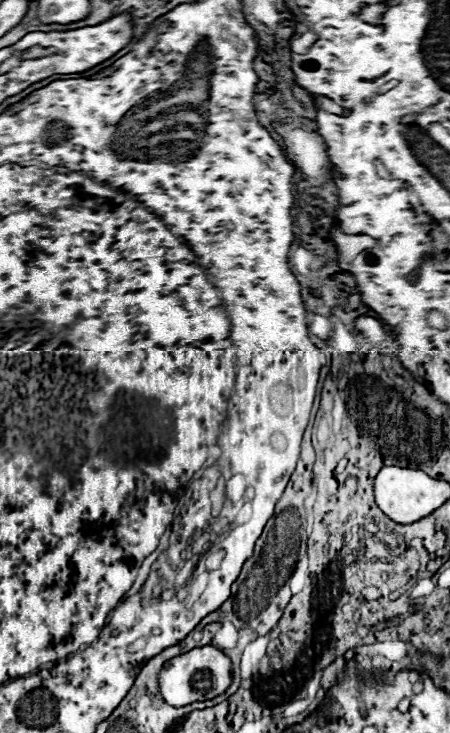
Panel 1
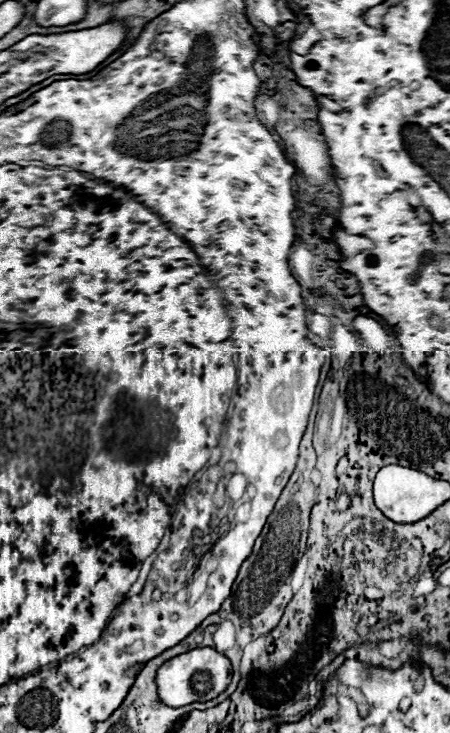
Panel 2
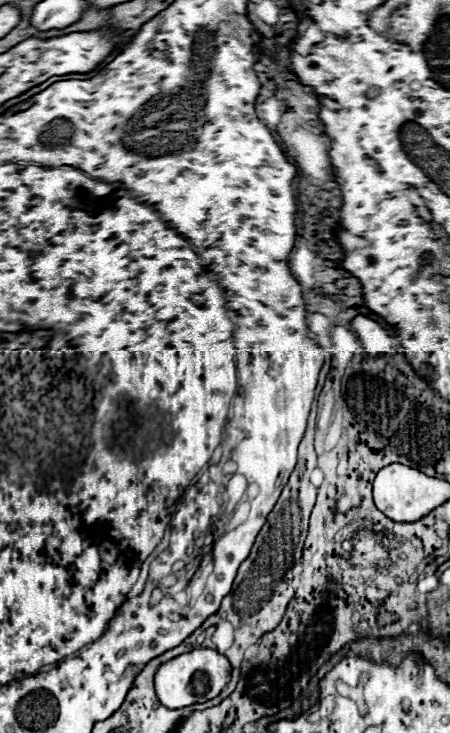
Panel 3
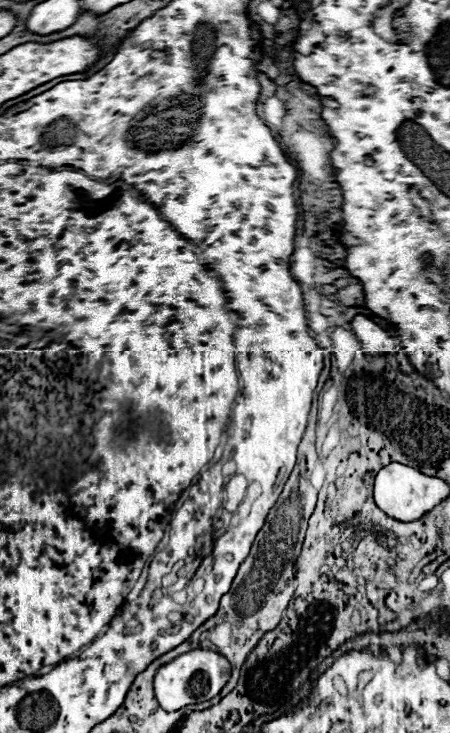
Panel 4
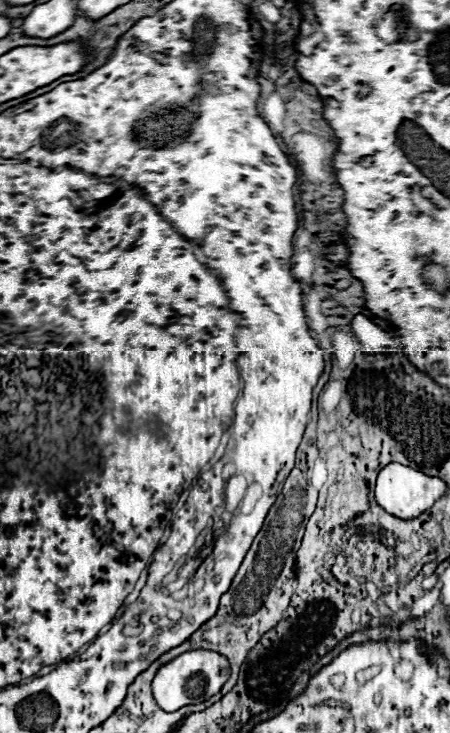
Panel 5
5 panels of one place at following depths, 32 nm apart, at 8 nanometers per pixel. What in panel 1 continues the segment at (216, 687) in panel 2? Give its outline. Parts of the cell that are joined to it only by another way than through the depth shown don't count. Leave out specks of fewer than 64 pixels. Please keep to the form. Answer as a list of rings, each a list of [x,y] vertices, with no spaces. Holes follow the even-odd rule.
[[[214,646],[194,648],[186,654],[180,654],[168,660],[160,670],[158,682],[160,682],[160,692],[164,700],[176,708],[182,708],[192,702],[204,702],[226,692],[232,684],[232,662],[224,652],[220,652]]]

